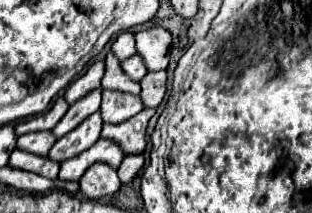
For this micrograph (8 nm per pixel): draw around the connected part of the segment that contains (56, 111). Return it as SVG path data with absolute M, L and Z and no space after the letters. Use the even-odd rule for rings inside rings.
M60 96L48 112L42 112L24 122L18 122L16 134L20 136L20 134L28 134L28 132L38 132L38 130L52 130L58 124L58 120L66 114L66 110L68 110L68 102Z

